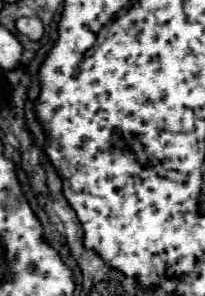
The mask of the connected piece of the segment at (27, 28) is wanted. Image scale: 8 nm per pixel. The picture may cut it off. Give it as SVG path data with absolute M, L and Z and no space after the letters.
M22 16L22 18L18 18L16 28L18 28L20 34L28 36L30 40L38 40L42 36L42 32L44 32L42 22L40 22L38 16Z

